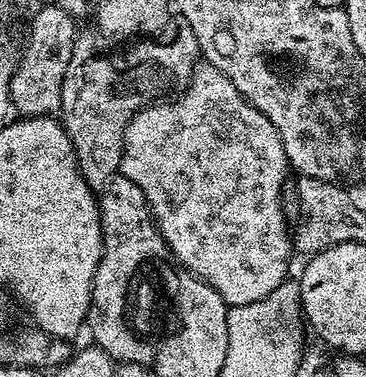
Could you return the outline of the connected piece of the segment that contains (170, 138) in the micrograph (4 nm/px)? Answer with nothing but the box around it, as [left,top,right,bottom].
[121,64,293,307]

